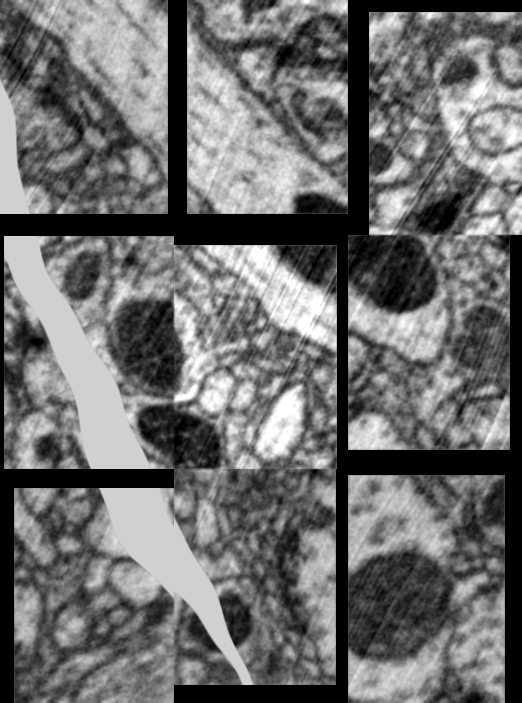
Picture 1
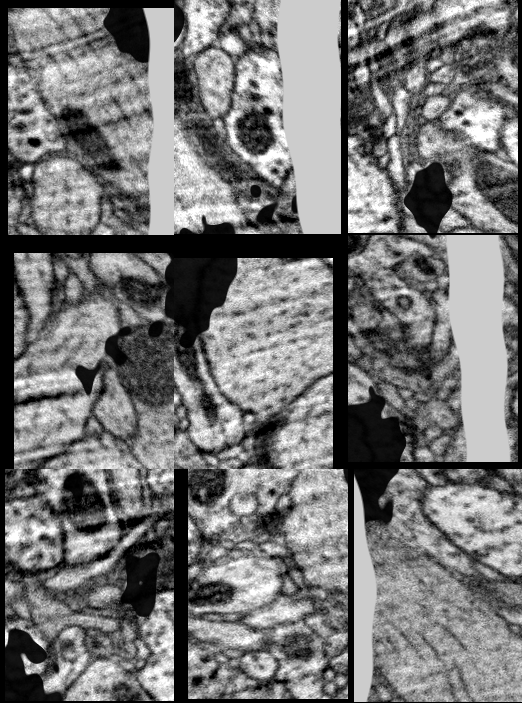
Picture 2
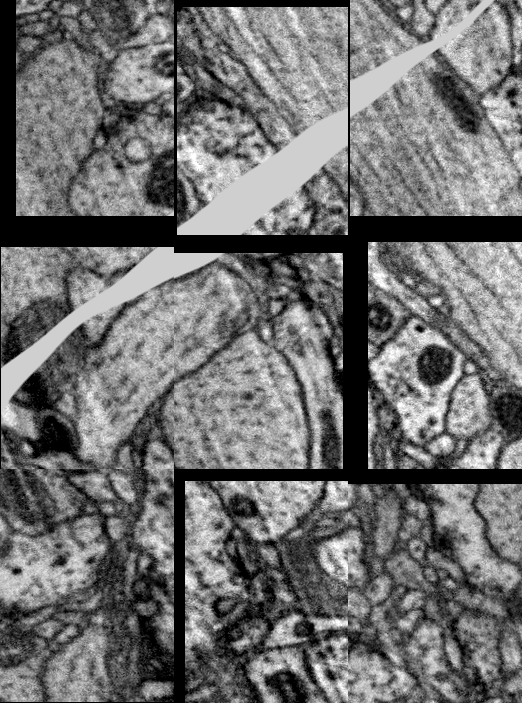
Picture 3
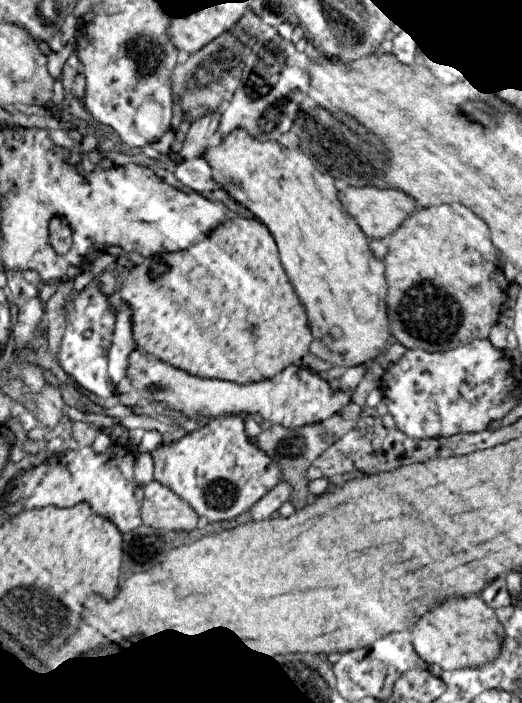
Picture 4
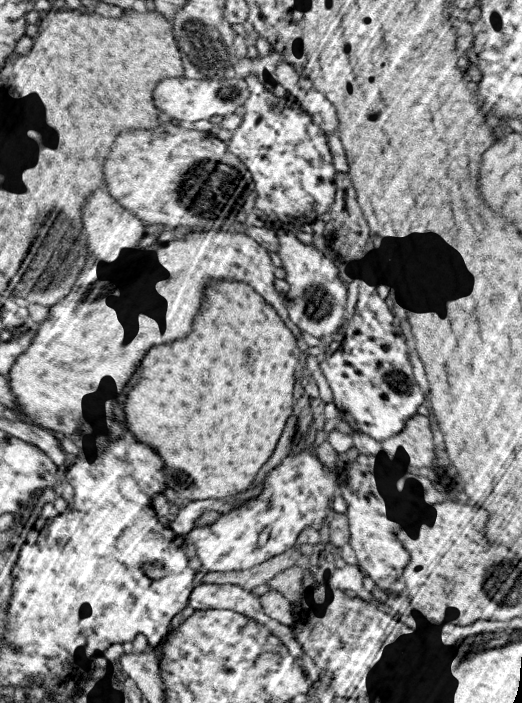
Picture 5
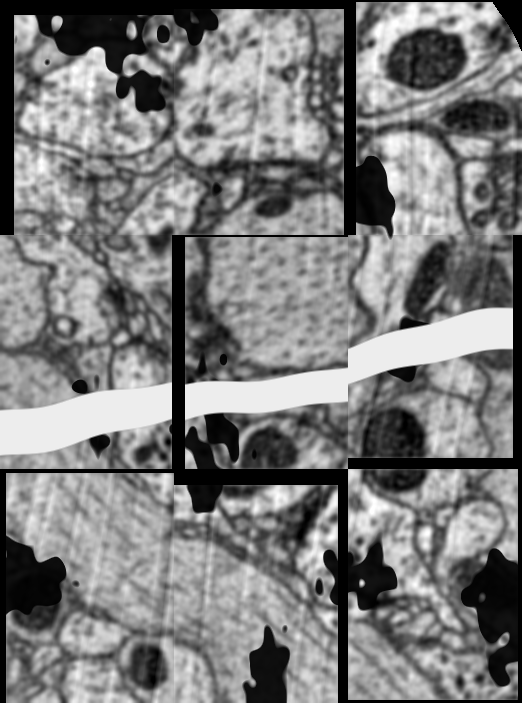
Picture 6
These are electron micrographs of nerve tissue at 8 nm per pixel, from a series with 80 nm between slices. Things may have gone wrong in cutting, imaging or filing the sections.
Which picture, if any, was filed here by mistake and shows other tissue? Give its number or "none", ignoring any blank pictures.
1

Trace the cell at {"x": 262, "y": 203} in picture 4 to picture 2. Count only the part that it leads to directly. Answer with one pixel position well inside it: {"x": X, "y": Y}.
{"x": 45, "y": 400}

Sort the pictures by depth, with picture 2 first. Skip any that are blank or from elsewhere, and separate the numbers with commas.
2, 3, 4, 5, 6

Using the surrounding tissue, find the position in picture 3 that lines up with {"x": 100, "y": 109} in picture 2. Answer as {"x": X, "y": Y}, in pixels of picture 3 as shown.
{"x": 439, "y": 128}

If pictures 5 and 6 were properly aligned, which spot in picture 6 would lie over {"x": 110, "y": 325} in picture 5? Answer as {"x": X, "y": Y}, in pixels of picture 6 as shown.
{"x": 402, "y": 251}

